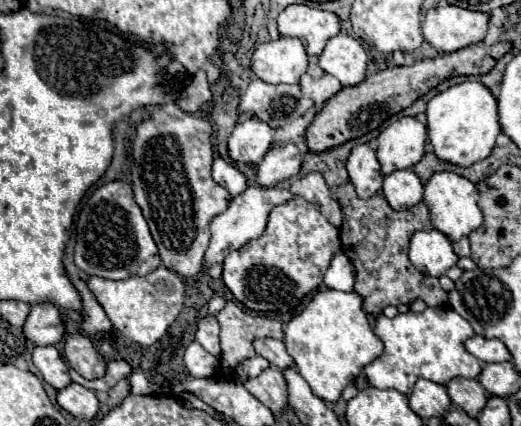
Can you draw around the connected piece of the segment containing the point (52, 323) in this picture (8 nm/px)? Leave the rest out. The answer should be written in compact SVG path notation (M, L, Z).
M52 303L32 305L30 315L22 325L22 333L36 345L58 345L64 337L64 325L58 307Z

